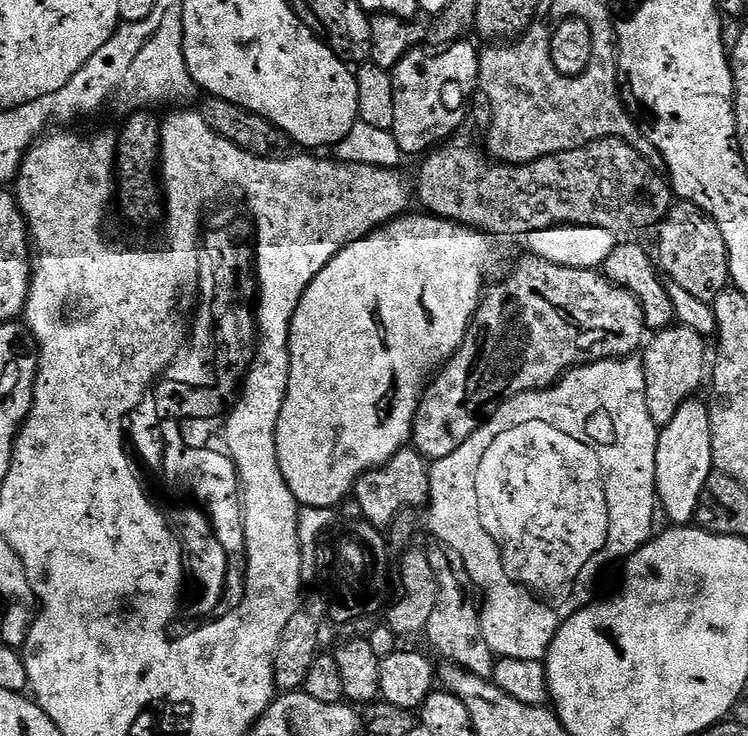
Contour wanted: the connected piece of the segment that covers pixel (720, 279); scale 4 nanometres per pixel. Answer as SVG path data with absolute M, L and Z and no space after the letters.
M677 201L658 226L656 260L673 284L689 291L700 301L711 303L729 287L729 256L721 231L700 208L688 201Z

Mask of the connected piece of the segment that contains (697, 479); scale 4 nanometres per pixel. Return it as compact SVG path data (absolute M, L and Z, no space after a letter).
M693 398L678 408L678 412L669 424L659 429L660 441L656 447L656 495L659 507L669 516L671 523L676 526L688 526L696 519L696 508L700 496L707 487L707 479L714 471L712 463L712 435L710 434L710 414L707 403Z

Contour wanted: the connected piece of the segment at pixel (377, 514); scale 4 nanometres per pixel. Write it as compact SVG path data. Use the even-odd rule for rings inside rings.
M412 446L401 448L400 453L389 464L370 470L360 478L354 489L354 498L362 506L364 519L376 528L388 530L404 509L416 510L422 505L425 507L431 499L430 472L427 460Z

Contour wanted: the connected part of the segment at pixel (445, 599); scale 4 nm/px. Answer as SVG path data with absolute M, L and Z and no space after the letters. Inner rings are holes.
M432 542L426 548L428 562L432 571L436 572L437 602L433 605L430 613L430 620L426 629L426 637L432 643L433 648L442 656L443 659L452 664L457 664L470 674L475 676L491 677L492 669L496 666L497 657L490 650L486 638L482 634L480 625L480 608L464 593L465 581L461 573L452 569L453 557L447 548L439 542Z

